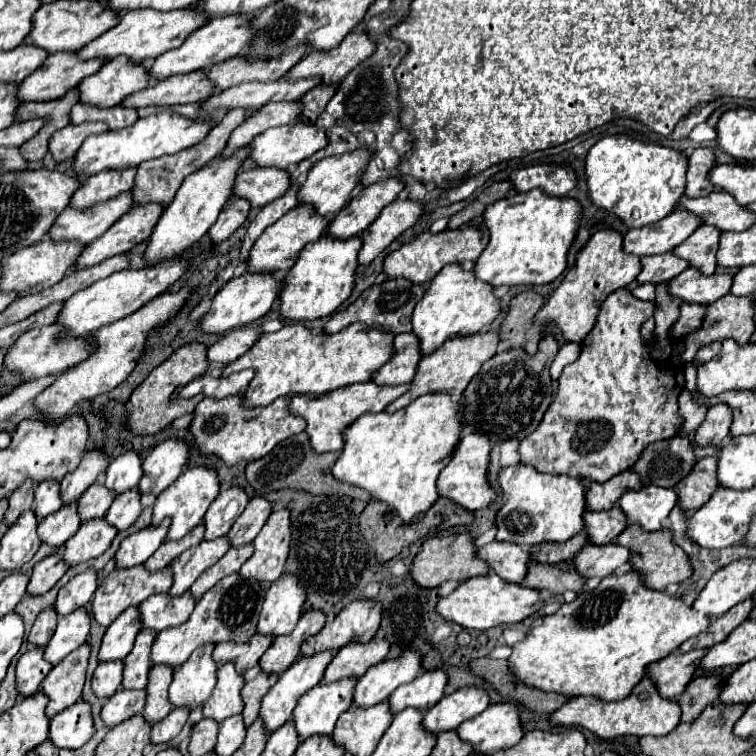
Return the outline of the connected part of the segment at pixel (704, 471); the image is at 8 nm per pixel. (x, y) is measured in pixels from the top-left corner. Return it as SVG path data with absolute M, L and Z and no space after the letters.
M715 457L699 459L695 469L691 469L691 473L683 481L679 481L679 485L675 485L675 491L679 493L677 505L685 511L685 515L699 509L719 487L715 481L715 469L717 469Z

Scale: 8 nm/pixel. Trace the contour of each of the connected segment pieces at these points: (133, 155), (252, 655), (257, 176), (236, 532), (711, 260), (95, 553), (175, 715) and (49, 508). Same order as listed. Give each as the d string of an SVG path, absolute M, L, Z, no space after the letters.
M169 113L151 115L151 117L135 121L135 125L121 129L117 133L107 131L101 135L87 137L73 157L73 173L75 173L75 177L85 179L85 177L91 177L95 173L107 171L107 169L121 171L121 169L137 167L143 161L159 159L159 157L173 155L173 153L193 147L209 133L209 129L211 129L211 125L205 121L191 121L191 119L185 119L179 115L169 115Z
M253 635L249 643L219 643L213 649L213 661L217 665L225 665L225 663L233 663L235 669L243 675L247 669L255 667L261 659L261 655L267 651L267 647L271 645L273 637L265 637L265 635Z
M251 169L235 177L231 195L243 197L251 207L263 207L281 197L289 187L289 175L283 169Z
M255 497L249 501L249 505L245 507L245 511L235 519L231 531L227 533L227 539L231 541L231 547L239 547L239 545L249 545L257 533L261 531L261 527L265 525L267 517L271 515L271 503Z
M701 225L691 233L681 245L673 249L673 253L689 263L689 267L701 269L703 275L711 275L717 269L715 253L717 253L717 243L719 243L721 231L711 227L711 225Z
M105 519L81 523L79 531L63 547L65 565L75 567L83 561L103 555L109 549L115 535L117 535L117 531Z
M183 707L173 709L163 721L153 725L153 729L151 729L151 743L159 745L159 743L169 743L171 739L175 739L179 735L179 731L183 729L187 717L189 717L187 709L183 709Z
M43 481L35 487L35 501L33 501L33 513L37 519L47 517L49 513L55 513L61 509L59 499L59 483L57 481Z

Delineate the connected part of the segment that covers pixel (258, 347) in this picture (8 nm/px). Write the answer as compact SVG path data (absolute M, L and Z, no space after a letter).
M293 323L285 325L281 331L263 333L255 341L255 345L245 355L229 363L221 375L227 377L241 369L255 369L255 377L243 393L245 407L271 405L277 397L283 395L323 395L339 387L369 381L371 373L375 373L391 357L393 337L395 335L387 331L361 323L353 323L335 335L313 337L307 327L303 327L301 323Z

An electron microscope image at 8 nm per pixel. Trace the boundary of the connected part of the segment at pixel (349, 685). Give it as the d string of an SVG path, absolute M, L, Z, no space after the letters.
M343 679L337 683L319 683L309 689L293 711L293 723L299 741L313 735L331 735L341 713L351 707L357 679Z

